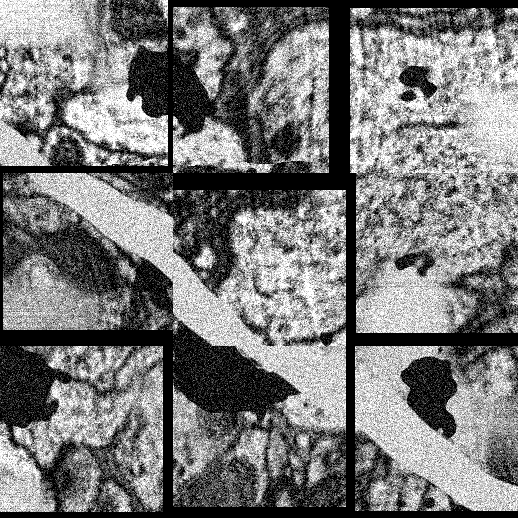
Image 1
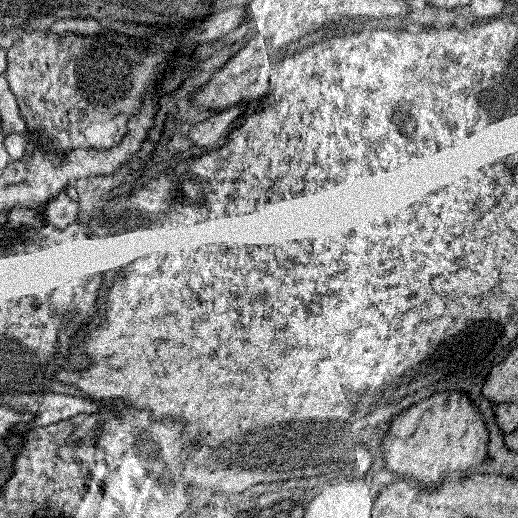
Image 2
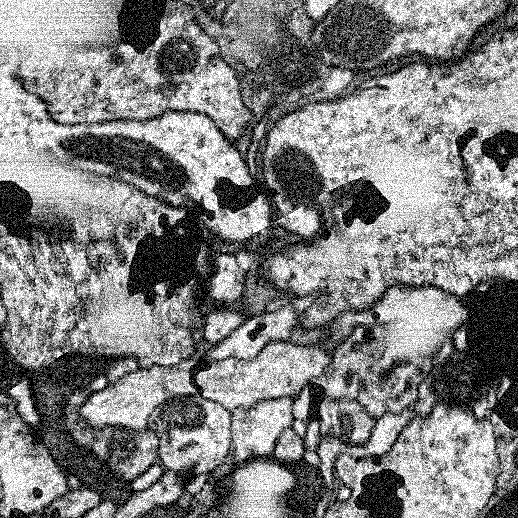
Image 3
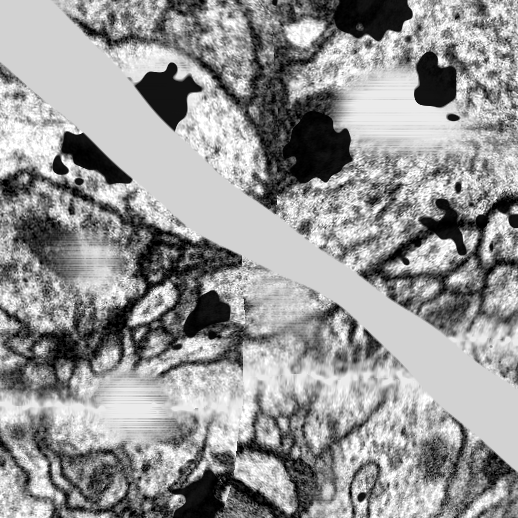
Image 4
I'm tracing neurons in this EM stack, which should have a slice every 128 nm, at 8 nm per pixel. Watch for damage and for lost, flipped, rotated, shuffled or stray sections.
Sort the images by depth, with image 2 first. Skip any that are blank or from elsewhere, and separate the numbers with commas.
2, 1, 4, 3

